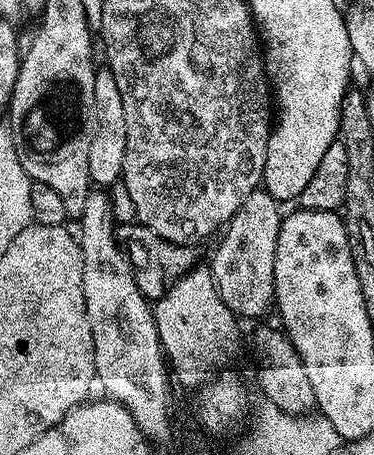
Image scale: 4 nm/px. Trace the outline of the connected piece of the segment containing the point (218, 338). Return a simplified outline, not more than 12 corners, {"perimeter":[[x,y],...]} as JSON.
{"perimeter":[[207,266],[155,300],[166,361],[184,387],[240,351],[238,317]]}

